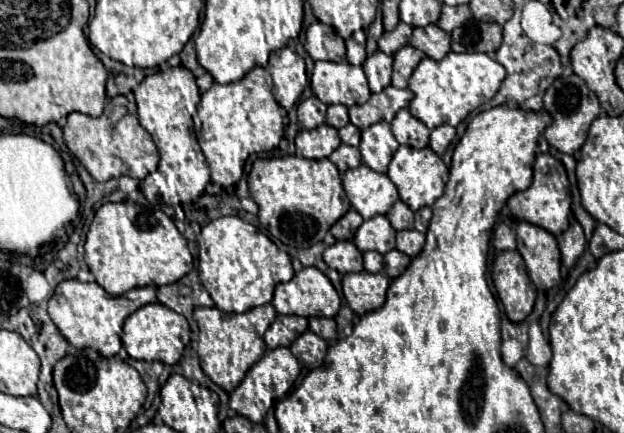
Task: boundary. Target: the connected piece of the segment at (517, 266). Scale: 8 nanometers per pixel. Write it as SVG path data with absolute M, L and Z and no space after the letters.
M504 250L496 256L492 264L492 280L506 316L512 322L522 322L534 308L536 292L518 250Z

